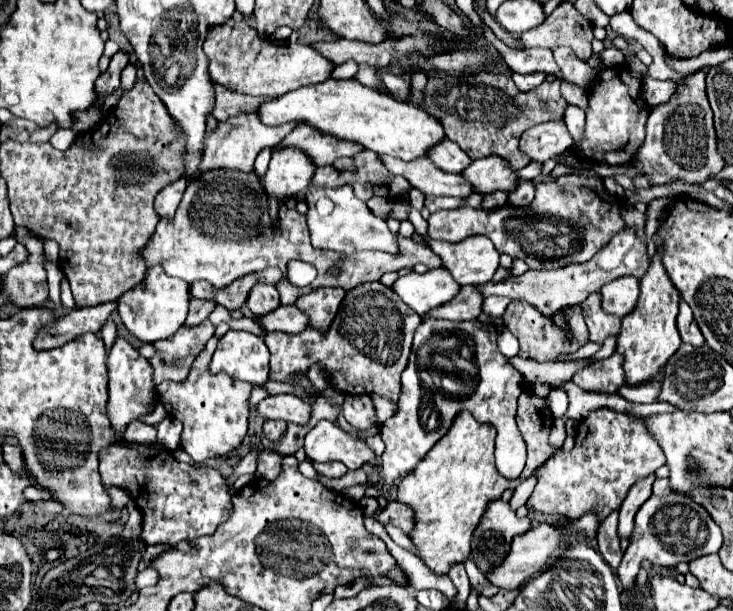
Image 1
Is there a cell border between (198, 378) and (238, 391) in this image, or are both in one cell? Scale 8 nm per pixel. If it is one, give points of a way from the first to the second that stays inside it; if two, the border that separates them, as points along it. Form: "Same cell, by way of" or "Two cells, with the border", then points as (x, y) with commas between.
Same cell, by way of (213, 397)

